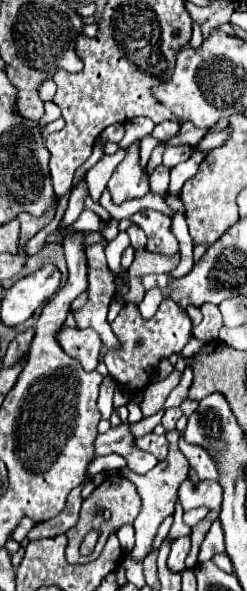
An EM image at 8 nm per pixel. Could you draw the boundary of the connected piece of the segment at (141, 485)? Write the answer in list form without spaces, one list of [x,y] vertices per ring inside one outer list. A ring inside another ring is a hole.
[[[177,429],[174,431],[168,431],[166,437],[170,441],[170,451],[168,451],[168,457],[164,461],[160,461],[152,471],[148,471],[146,475],[136,475],[134,471],[130,469],[122,469],[120,475],[130,479],[136,487],[138,487],[138,495],[142,497],[142,509],[140,509],[140,515],[136,517],[134,521],[134,529],[136,529],[136,545],[132,551],[128,551],[128,557],[136,563],[144,561],[144,557],[152,551],[152,543],[154,543],[154,537],[158,533],[158,527],[160,523],[174,513],[174,503],[176,503],[176,493],[178,493],[178,487],[180,483],[188,477],[188,461],[184,457],[184,453],[178,449],[178,441],[182,433]]]

